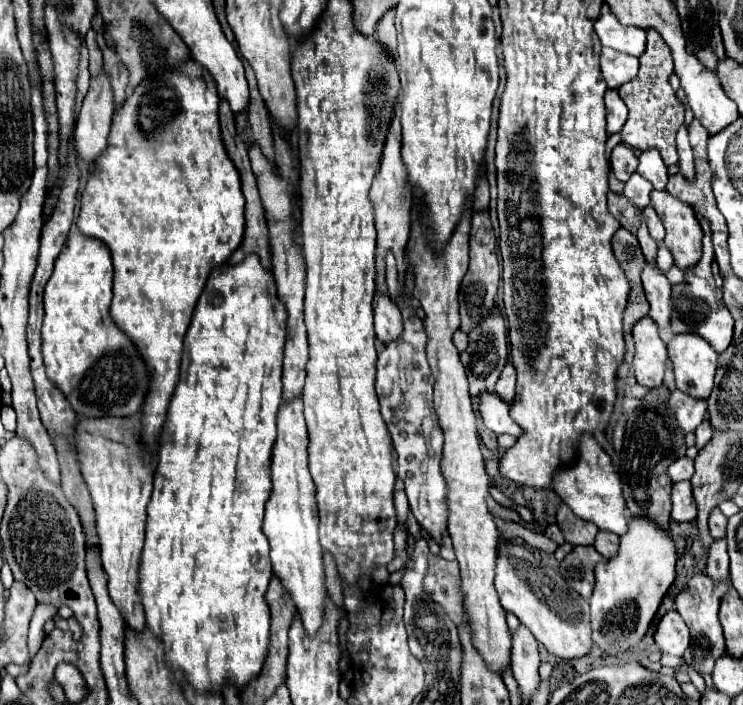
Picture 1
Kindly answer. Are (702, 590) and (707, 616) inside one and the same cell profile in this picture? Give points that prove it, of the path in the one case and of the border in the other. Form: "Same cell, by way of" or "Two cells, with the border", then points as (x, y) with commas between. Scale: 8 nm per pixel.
Same cell, by way of (708, 603)

